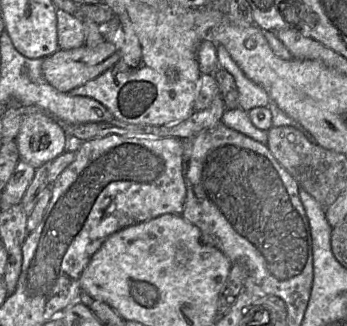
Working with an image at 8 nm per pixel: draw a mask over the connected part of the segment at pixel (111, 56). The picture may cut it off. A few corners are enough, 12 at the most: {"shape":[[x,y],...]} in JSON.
{"shape":[[119,43],[58,50],[42,74],[69,93],[112,68]]}

